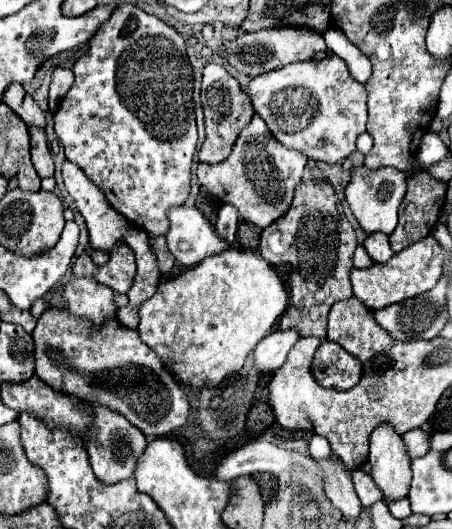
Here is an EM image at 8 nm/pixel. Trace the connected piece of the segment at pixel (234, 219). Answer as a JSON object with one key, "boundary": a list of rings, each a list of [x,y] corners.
{"boundary":[[[228,203],[222,205],[222,209],[218,211],[218,221],[216,221],[218,235],[226,239],[228,243],[232,243],[236,235],[236,225],[238,225],[238,211],[232,209]]]}

